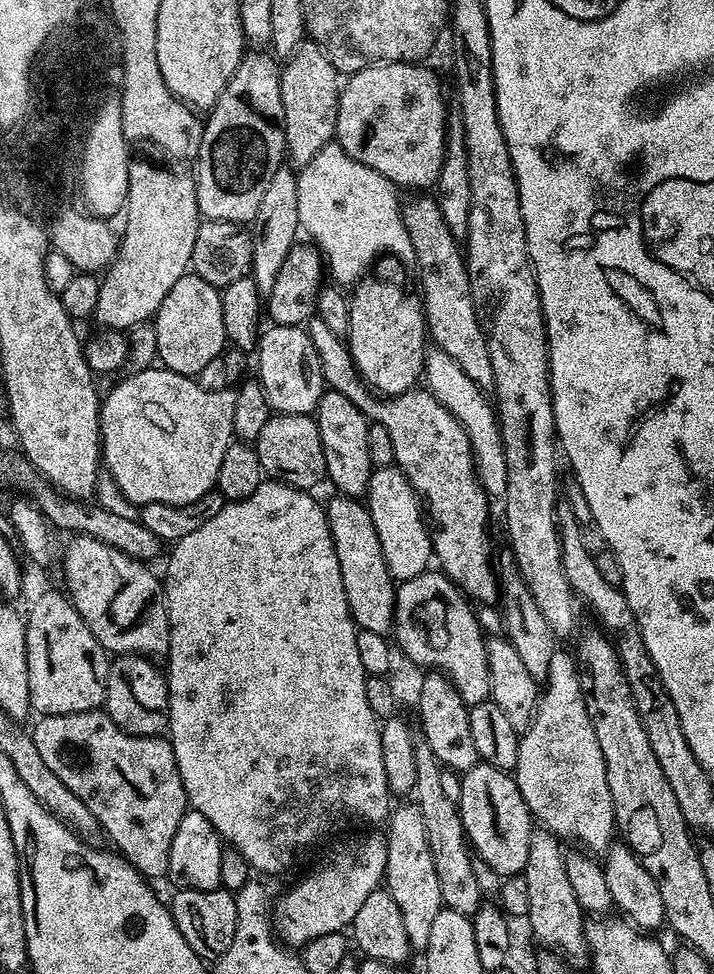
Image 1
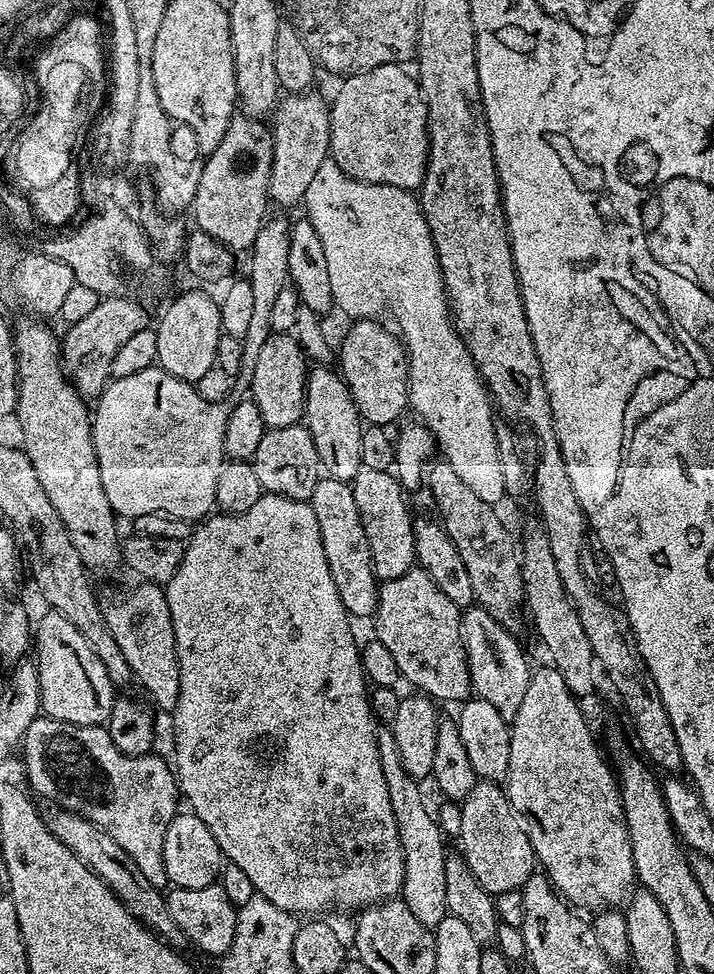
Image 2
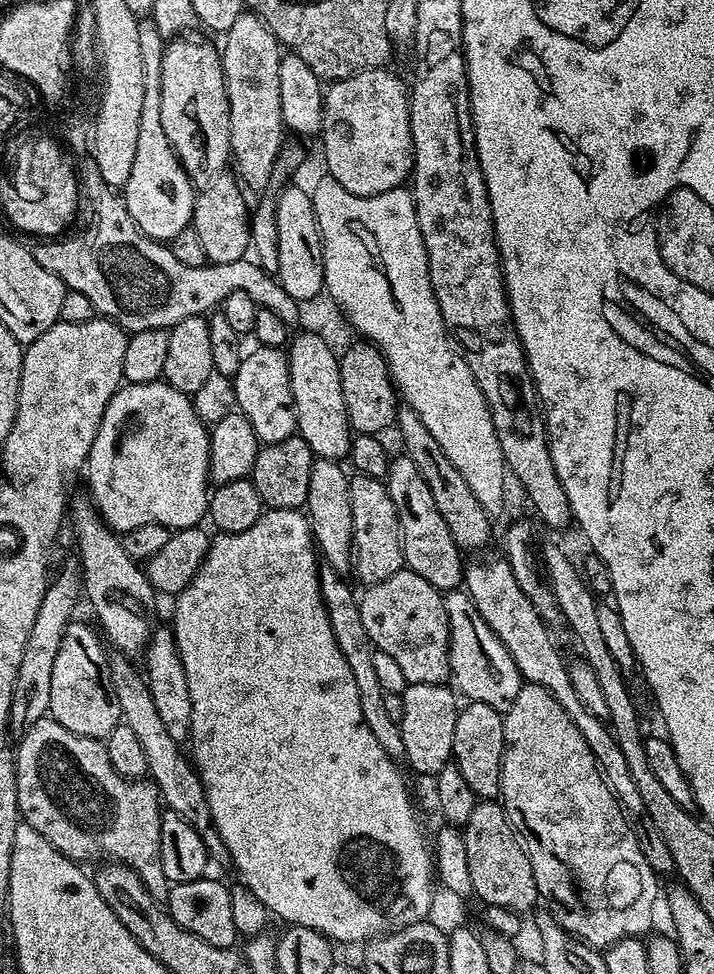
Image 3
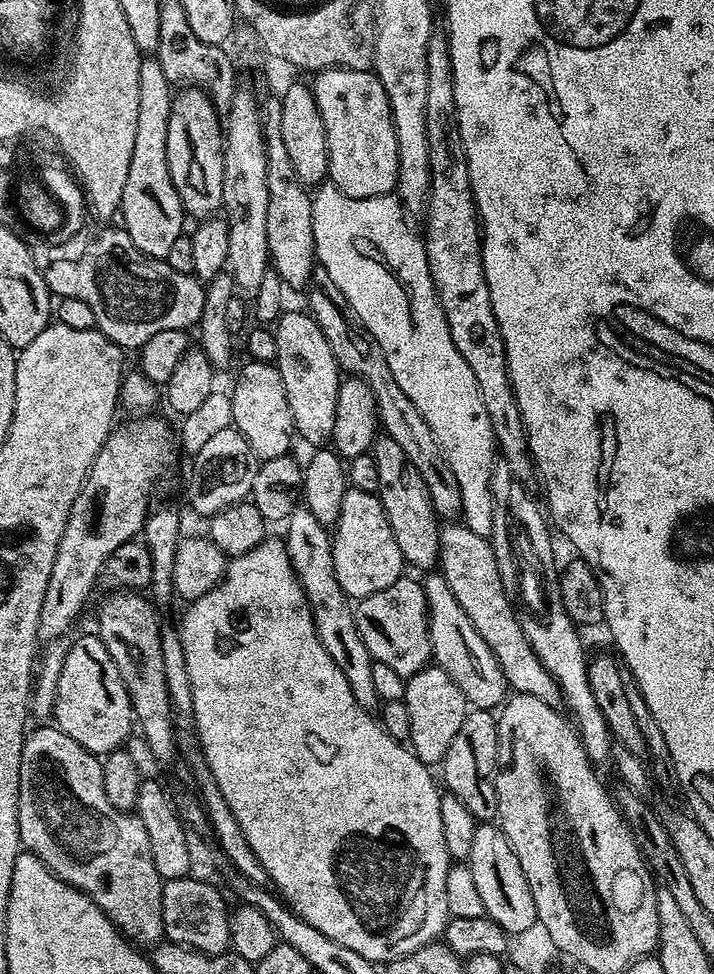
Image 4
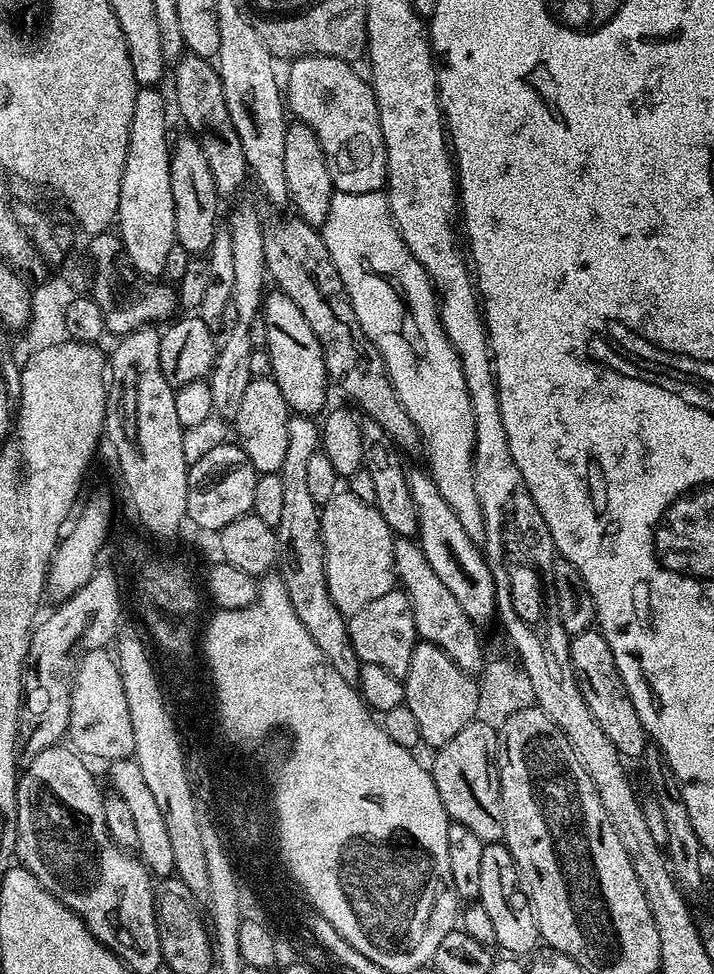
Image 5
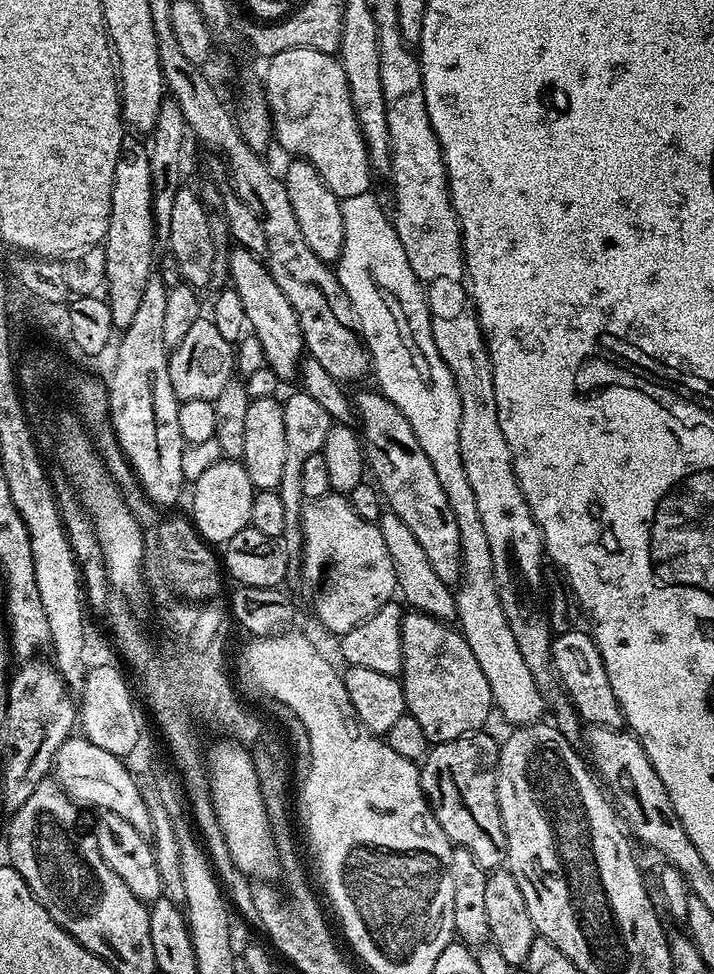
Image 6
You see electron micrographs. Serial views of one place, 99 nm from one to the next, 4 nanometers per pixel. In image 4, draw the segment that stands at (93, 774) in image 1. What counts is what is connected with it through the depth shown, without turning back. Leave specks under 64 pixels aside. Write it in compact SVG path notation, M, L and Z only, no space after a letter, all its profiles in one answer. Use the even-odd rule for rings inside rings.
M58 727L36 728L33 732L31 729L25 735L18 794L20 843L25 849L35 852L60 880L65 880L78 891L85 892L112 919L113 924L129 941L137 945L155 946L161 943L164 936L164 881L161 880L154 866L154 858L150 854L150 838L146 834L146 826L142 826L139 816L115 810L109 811L109 816L102 817L100 821L92 820L88 824L87 818L84 817L84 804L76 800L72 791L76 788L76 768L88 768L92 763L93 757L81 751L78 742L74 742L74 738L70 738Z

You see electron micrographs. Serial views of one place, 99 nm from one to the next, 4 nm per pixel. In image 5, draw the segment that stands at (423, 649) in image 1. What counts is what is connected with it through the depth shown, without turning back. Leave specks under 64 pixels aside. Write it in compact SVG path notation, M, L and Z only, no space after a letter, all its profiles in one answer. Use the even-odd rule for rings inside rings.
M399 587L391 588L382 598L374 598L358 610L358 614L347 617L350 642L354 642L354 654L358 654L361 664L382 666L390 674L405 677L410 670L410 658L418 643L414 626L414 610L410 606L407 592Z

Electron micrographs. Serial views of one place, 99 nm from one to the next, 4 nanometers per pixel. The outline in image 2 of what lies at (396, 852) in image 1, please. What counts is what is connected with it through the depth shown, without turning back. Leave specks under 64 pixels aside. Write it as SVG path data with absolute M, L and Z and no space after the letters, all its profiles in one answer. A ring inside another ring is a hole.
M380 726L376 729L378 762L382 762L382 778L386 778L386 790L390 794L390 810L394 810L394 822L402 842L404 855L404 886L402 899L410 906L410 914L422 922L422 926L435 930L438 922L449 915L446 906L446 837L440 831L435 815L428 813L424 805L424 796L420 793L421 785L402 767L402 758L398 755L398 746L394 743L391 727Z

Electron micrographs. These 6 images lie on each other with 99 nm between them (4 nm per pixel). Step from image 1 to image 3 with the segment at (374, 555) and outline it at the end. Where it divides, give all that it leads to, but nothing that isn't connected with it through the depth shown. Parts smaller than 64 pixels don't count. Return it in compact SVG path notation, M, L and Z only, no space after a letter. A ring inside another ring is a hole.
M313 459L306 515L312 526L312 539L323 563L335 572L348 574L354 568L350 486L348 485L350 476L349 473L344 473L340 467L341 465L334 460Z

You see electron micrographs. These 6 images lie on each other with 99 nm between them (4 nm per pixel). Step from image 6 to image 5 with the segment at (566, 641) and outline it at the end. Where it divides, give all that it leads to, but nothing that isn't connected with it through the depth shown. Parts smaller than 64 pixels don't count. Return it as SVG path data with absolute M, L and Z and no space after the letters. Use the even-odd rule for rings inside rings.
M589 630L571 637L568 653L572 659L572 672L582 690L582 698L586 698L586 706L590 706L590 714L594 714L598 726L602 726L606 738L614 742L621 757L639 757L649 744L650 737L642 726L642 718L638 718L638 710L634 710L634 702L630 702L622 674L618 674L614 654L610 654L610 642L606 642L599 630Z

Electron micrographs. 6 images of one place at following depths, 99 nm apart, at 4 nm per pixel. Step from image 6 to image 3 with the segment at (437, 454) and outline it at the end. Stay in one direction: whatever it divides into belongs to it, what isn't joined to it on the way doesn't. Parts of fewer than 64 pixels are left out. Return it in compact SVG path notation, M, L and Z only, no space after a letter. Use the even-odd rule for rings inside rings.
M324 178L316 189L311 189L310 195L324 247L324 287L327 293L337 300L352 328L359 335L361 332L365 341L379 348L403 403L413 408L418 418L422 418L422 426L426 426L434 442L442 446L442 454L446 454L454 470L462 474L474 498L482 502L489 516L499 517L504 508L504 476L506 480L502 446L498 446L498 434L494 434L494 422L486 398L470 366L454 347L438 310L438 302L430 286L428 255L422 242L422 230L418 230L418 214L411 191L401 186L382 194L359 196L338 186L336 180Z

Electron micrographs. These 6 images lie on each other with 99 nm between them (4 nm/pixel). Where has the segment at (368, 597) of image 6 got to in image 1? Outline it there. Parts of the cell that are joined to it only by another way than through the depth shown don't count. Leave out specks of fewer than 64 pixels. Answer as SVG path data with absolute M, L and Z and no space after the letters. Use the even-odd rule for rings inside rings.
M395 466L373 468L366 503L374 522L374 531L378 534L378 543L382 545L382 558L386 558L386 566L393 581L409 580L429 571L431 564L428 563L433 563L434 560L430 528L426 523L426 512L420 495L414 490L404 471Z

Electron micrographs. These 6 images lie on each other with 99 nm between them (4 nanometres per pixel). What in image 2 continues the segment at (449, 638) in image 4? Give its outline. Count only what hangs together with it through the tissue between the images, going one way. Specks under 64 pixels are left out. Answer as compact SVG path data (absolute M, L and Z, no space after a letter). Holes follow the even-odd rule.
M479 606L463 609L460 629L464 638L464 649L468 655L468 669L472 691L479 699L490 702L502 718L511 722L522 706L522 697L526 695L526 686L530 686L533 665L528 665L524 652L515 635L507 632L490 614Z

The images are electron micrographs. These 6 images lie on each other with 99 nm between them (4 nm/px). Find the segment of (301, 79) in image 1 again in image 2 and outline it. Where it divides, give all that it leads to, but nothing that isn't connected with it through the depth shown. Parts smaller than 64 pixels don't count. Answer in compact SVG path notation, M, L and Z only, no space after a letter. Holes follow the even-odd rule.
M314 91L285 95L270 116L272 161L268 198L280 210L288 210L284 208L292 208L295 204L297 207L303 201L318 166L322 166L322 162L330 156L330 104Z

